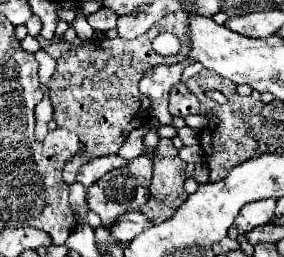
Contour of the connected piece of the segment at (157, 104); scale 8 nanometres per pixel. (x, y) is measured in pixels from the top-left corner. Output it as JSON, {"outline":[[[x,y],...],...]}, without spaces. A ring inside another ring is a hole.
{"outline":[[[187,61],[175,65],[157,65],[139,81],[139,89],[151,101],[151,115],[163,125],[173,125],[173,117],[167,111],[169,91],[181,81],[181,73],[187,67]]]}

